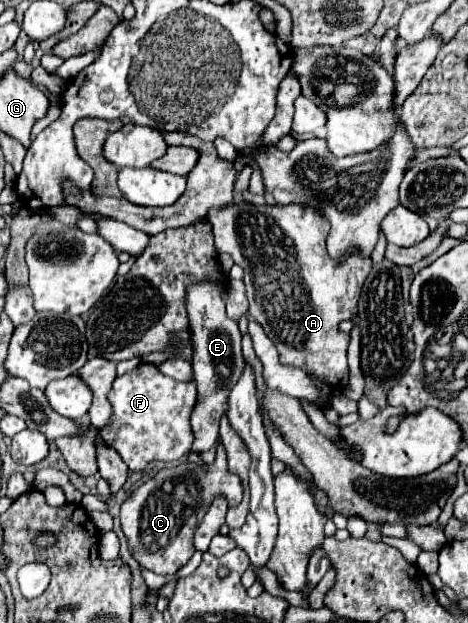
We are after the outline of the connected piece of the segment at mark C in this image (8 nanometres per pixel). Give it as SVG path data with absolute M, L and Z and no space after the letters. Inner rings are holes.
M218 441L214 463L180 463L176 467L160 469L152 479L142 483L120 509L122 529L128 537L134 559L160 575L176 573L188 563L196 553L194 549L194 531L198 529L202 517L216 497L226 497L228 505L234 507L242 501L244 487L238 475L230 473L226 465L226 449Z

